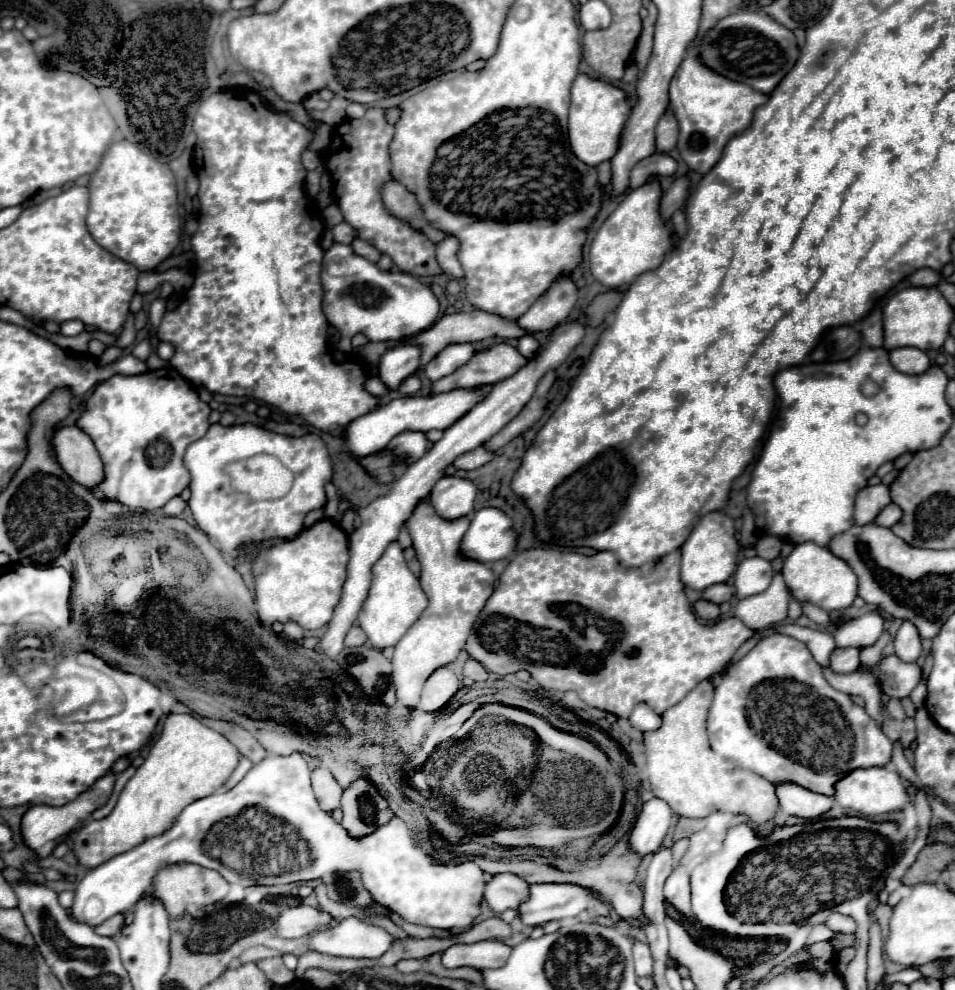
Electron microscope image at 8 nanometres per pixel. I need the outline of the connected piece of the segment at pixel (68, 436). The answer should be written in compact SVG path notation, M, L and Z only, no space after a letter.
M58 427L52 433L52 447L62 471L84 487L102 481L102 461L92 439L78 427Z

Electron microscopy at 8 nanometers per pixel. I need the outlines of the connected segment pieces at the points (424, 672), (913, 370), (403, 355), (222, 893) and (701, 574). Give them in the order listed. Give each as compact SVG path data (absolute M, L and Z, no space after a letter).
M430 497L420 501L418 509L414 509L410 515L410 521L406 521L406 529L412 537L422 567L420 583L428 595L428 607L398 641L392 657L392 683L396 687L398 701L410 709L418 705L422 685L432 675L432 671L452 663L458 657L478 613L494 591L492 569L480 561L466 561L466 557L458 553L458 545L462 545L462 537L468 527L470 517L458 517L458 521L442 521L442 517L430 509Z
M902 347L902 349L892 349L890 351L890 363L900 371L908 375L918 375L924 373L930 367L930 359L924 351L914 349L914 347Z
M414 343L398 345L384 353L378 365L378 377L388 385L388 389L398 389L398 385L420 367L422 347Z
M172 865L172 867L164 867L158 871L158 875L154 877L152 883L152 893L162 899L166 911L170 917L182 917L186 907L190 905L198 905L198 907L212 907L216 903L220 903L230 891L228 881L212 869L200 867L200 865Z
M724 511L706 513L698 521L698 525L694 527L694 531L686 539L686 543L682 545L682 569L680 569L682 583L686 587L702 591L702 589L706 589L706 587L710 587L714 583L728 581L728 577L736 569L738 551L740 551L740 545L736 541L734 519L728 517Z

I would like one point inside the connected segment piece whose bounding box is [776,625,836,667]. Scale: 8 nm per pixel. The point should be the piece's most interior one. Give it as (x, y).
(821, 643)

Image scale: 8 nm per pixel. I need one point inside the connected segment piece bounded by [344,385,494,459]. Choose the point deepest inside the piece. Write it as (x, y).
(372, 432)

